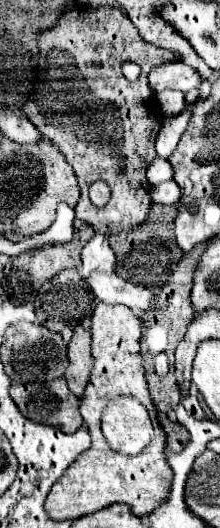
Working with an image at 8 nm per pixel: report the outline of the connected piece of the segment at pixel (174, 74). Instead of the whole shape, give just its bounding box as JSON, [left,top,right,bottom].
[149,61,203,93]

